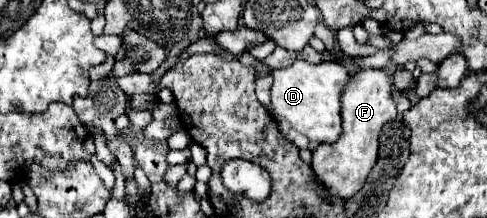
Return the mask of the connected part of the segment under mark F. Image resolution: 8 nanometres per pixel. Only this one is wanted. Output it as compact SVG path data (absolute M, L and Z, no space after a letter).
M359 66L357 74L353 74L343 88L341 94L341 118L343 118L343 132L335 144L319 146L313 152L311 168L319 182L323 182L331 194L339 198L351 198L363 188L367 174L377 162L377 148L379 148L379 134L383 124L395 118L395 102L391 98L393 78L379 68Z

